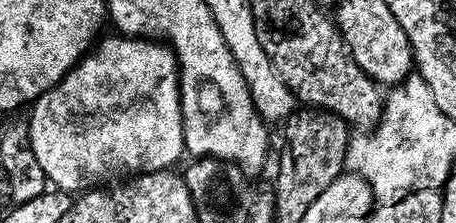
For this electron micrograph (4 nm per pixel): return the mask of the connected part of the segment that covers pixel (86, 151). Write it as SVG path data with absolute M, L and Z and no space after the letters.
M104 36L74 69L52 89L42 93L29 109L31 141L37 163L46 180L68 195L78 195L140 173L170 170L174 166L171 164L185 153L179 61L174 49L159 39L114 36Z

